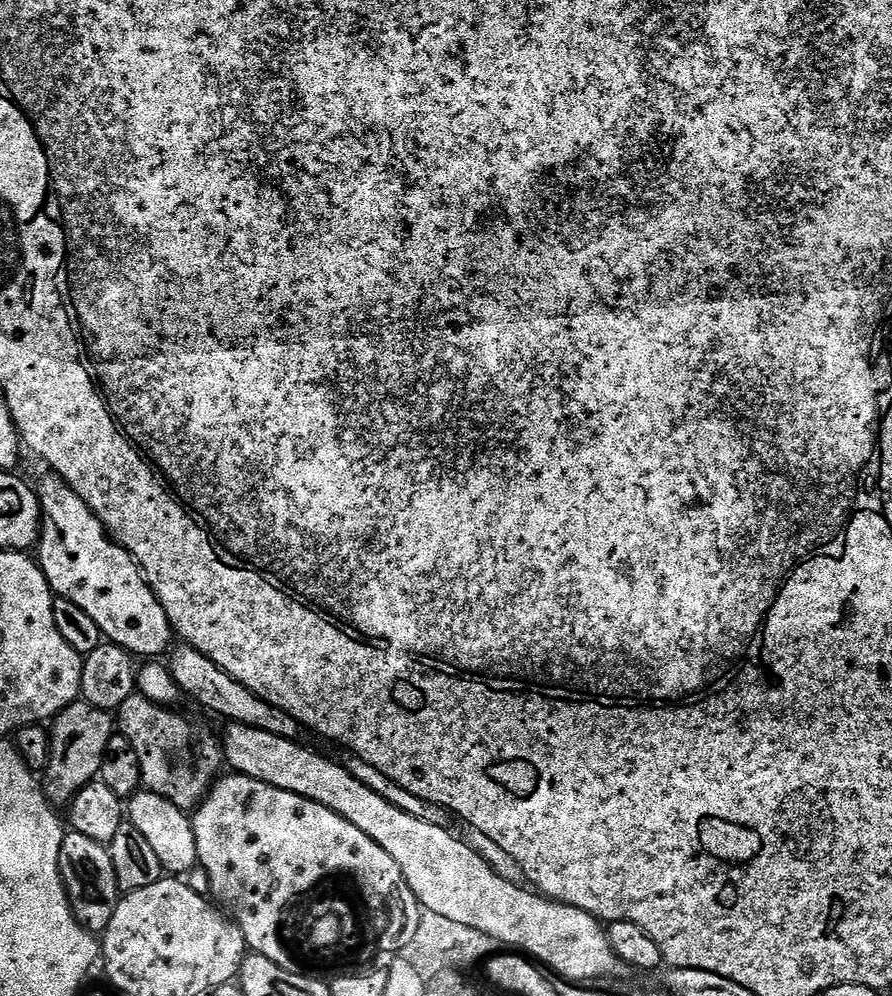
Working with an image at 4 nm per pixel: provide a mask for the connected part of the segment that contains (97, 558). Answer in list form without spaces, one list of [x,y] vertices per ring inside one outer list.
[[[48,474],[48,477],[38,484],[38,495],[41,514],[38,563],[53,593],[59,599],[74,602],[78,610],[86,610],[86,614],[94,618],[101,634],[111,643],[131,653],[133,657],[163,657],[160,655],[164,651],[165,653],[169,651],[168,643],[174,640],[172,623],[168,621],[166,610],[162,610],[158,598],[144,581],[144,573],[141,572],[131,554],[112,539],[104,524],[90,510],[90,506],[86,506],[84,499],[59,476]]]

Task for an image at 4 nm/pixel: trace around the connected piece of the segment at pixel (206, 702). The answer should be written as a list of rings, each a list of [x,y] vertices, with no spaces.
[[[180,646],[176,653],[171,653],[170,667],[172,677],[181,693],[192,700],[197,700],[208,712],[217,712],[220,716],[225,716],[225,721],[254,726],[258,730],[266,730],[270,734],[278,734],[287,740],[303,741],[306,736],[306,729],[303,724],[299,724],[294,717],[286,714],[281,708],[274,707],[270,702],[266,702],[260,696],[255,696],[246,686],[242,686],[230,674],[223,672],[210,658],[206,658],[198,650],[187,646]]]

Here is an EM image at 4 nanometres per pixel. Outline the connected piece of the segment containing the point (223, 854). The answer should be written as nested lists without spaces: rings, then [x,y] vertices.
[[[239,774],[221,775],[216,783],[212,785],[208,795],[200,801],[198,807],[191,813],[190,817],[197,844],[196,858],[199,867],[204,870],[205,876],[208,879],[208,891],[211,899],[240,927],[244,935],[245,945],[247,945],[255,955],[261,956],[262,958],[270,958],[270,962],[274,962],[277,970],[285,967],[284,948],[280,945],[280,917],[285,915],[282,905],[284,905],[285,900],[288,900],[289,896],[292,896],[292,893],[296,892],[297,889],[308,888],[308,884],[312,884],[317,876],[322,876],[328,868],[330,868],[330,870],[340,870],[340,868],[344,868],[344,870],[358,872],[360,876],[364,876],[366,882],[370,883],[370,885],[374,884],[376,890],[390,890],[390,886],[400,886],[398,876],[404,876],[400,866],[396,864],[396,861],[376,844],[374,840],[366,836],[362,830],[358,830],[349,820],[342,819],[340,815],[334,815],[328,807],[302,798],[298,794],[290,794],[286,790],[278,790],[266,782],[255,780],[249,776],[241,776]]]

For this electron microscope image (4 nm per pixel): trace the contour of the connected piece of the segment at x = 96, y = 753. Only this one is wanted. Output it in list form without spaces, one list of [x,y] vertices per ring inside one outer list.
[[[77,702],[64,708],[59,716],[51,721],[50,739],[46,749],[48,777],[42,780],[42,791],[53,805],[67,805],[76,797],[77,792],[81,792],[99,777],[100,768],[105,762],[107,744],[113,735],[113,717],[83,702]]]

